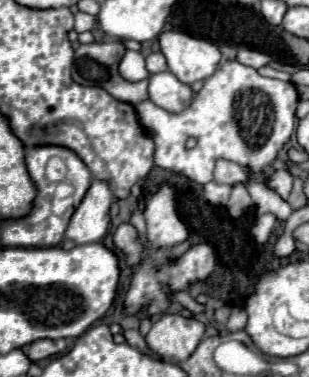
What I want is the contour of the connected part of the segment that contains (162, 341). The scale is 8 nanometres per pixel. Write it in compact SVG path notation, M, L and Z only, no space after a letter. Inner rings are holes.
M162 315L146 335L146 343L162 359L184 361L198 347L204 335L204 325L194 317Z

